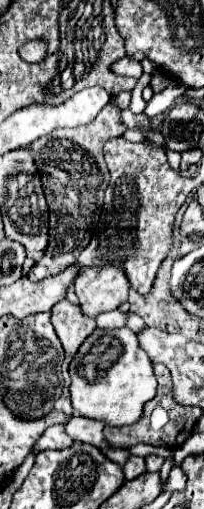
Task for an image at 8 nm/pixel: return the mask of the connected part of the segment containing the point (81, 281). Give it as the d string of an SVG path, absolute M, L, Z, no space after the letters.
M103 265L101 269L81 269L75 281L75 293L83 315L97 317L99 313L113 311L127 301L129 283L121 265Z

